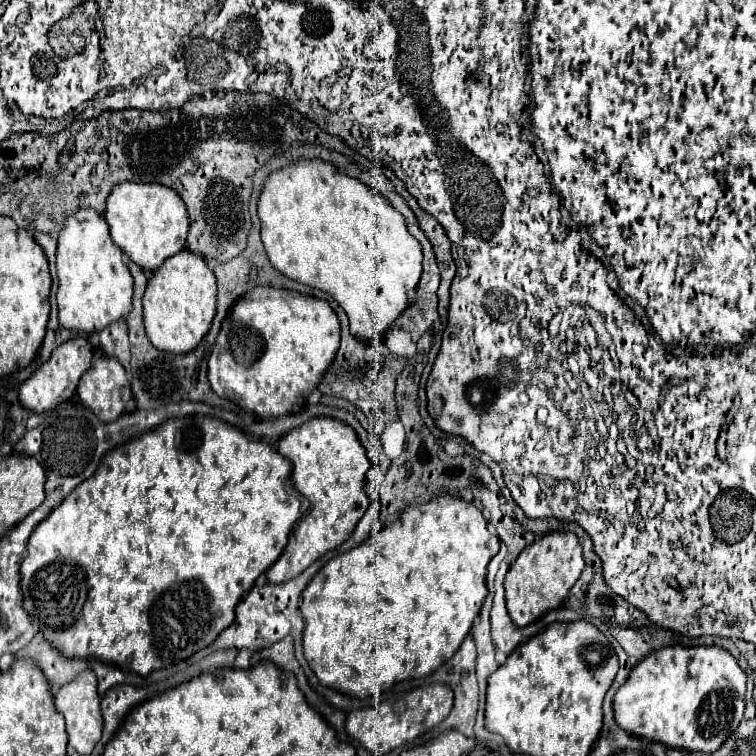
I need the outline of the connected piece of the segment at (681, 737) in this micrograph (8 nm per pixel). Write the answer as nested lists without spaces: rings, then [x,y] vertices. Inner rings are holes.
[[[669,646],[641,660],[613,698],[617,726],[669,748],[715,752],[735,732],[745,710],[745,672],[719,646]]]

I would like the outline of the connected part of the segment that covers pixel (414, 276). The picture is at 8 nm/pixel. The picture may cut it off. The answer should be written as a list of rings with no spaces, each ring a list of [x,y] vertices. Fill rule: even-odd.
[[[299,160],[273,172],[257,202],[261,240],[269,262],[291,280],[331,294],[349,316],[351,334],[359,342],[381,340],[409,306],[409,292],[421,278],[421,244],[407,232],[405,220],[389,202],[375,196],[363,182],[339,174],[329,162]]]

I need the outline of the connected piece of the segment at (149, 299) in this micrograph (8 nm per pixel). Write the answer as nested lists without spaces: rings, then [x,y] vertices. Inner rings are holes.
[[[183,250],[167,258],[163,266],[153,272],[143,296],[145,330],[151,344],[157,350],[173,354],[187,354],[195,350],[211,328],[215,316],[215,296],[215,274],[211,272],[203,256]]]

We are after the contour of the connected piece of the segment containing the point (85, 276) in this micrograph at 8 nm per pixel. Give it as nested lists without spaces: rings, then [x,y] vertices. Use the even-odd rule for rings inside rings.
[[[93,208],[71,214],[59,234],[57,248],[57,306],[63,328],[77,332],[101,332],[111,322],[125,318],[131,310],[133,276],[123,262],[123,252],[113,244],[107,220]]]

